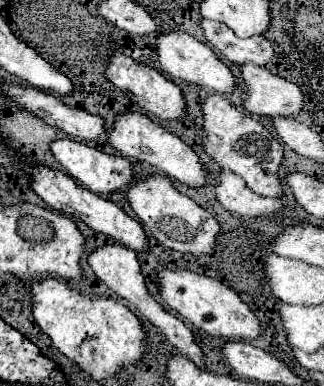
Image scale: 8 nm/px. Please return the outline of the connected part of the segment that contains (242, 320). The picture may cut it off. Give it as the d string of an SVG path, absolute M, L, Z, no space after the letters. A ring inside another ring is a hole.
M159 271L159 289L161 297L173 307L179 317L191 321L197 329L215 335L215 337L227 337L227 339L241 339L249 341L263 333L261 321L255 317L255 313L241 301L241 297L231 291L221 281L215 281L205 275L197 275L193 271Z

